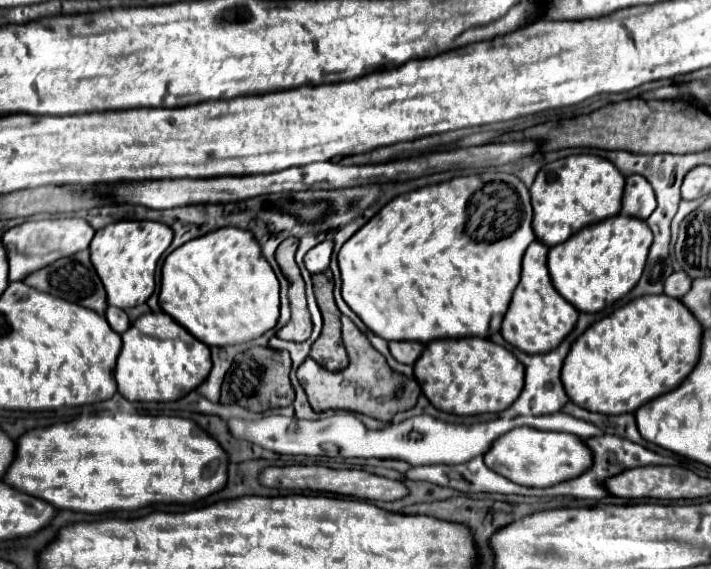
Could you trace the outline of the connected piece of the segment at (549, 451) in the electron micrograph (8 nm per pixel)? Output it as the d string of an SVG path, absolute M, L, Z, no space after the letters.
M519 427L495 439L483 459L491 471L507 477L513 483L527 487L549 487L583 473L583 469L587 469L587 461L591 461L591 453L587 453L587 445L583 445L583 441L571 433Z

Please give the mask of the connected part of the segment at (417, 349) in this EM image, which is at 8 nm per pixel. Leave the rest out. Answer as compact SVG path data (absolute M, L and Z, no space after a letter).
M391 341L389 351L399 363L413 365L423 351L423 343L419 343L419 341Z

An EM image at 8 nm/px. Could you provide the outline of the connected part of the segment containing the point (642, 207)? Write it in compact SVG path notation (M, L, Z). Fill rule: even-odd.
M629 175L625 179L621 215L647 219L655 211L655 207L657 203L655 203L655 193L651 189L651 183L643 175Z

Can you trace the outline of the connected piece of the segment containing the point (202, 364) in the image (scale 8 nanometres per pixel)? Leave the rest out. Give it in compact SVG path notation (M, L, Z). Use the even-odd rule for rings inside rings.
M147 313L141 315L123 335L123 349L115 367L117 391L129 401L177 401L189 391L197 389L207 379L211 371L211 351L203 341L197 341L179 323L175 323L167 313Z

